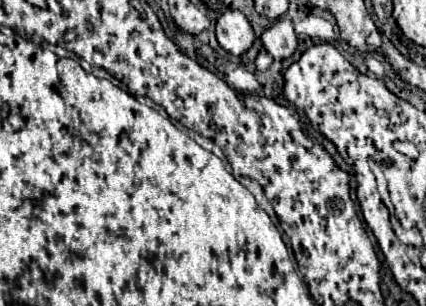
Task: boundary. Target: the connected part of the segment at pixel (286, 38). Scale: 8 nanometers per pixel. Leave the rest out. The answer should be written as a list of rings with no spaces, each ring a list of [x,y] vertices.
[[[289,19],[277,21],[261,35],[263,47],[273,55],[275,61],[283,61],[291,57],[297,49],[297,35],[293,31],[293,23]]]

